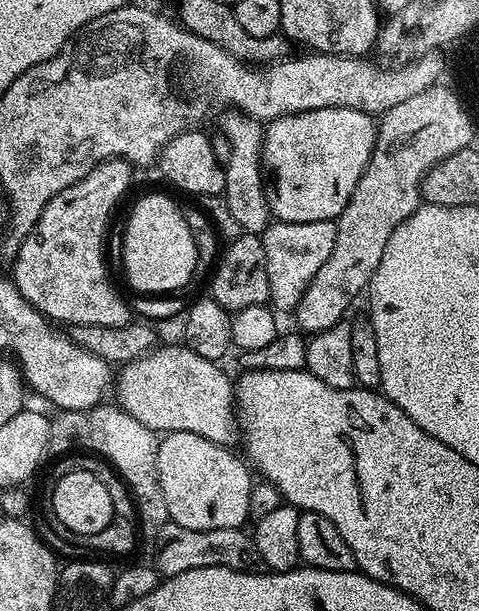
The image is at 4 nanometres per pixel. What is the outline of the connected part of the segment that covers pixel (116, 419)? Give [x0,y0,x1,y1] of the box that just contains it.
[47,403,171,543]

